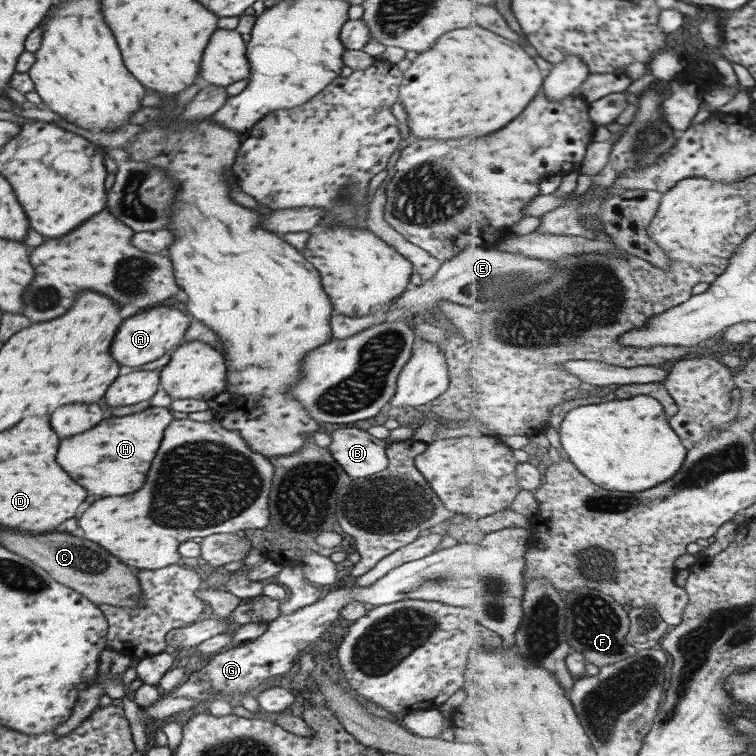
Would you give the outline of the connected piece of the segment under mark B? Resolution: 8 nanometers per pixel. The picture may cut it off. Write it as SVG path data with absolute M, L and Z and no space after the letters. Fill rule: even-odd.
M339 428L329 436L329 454L351 479L385 470L388 462L385 440L377 439L357 428Z

